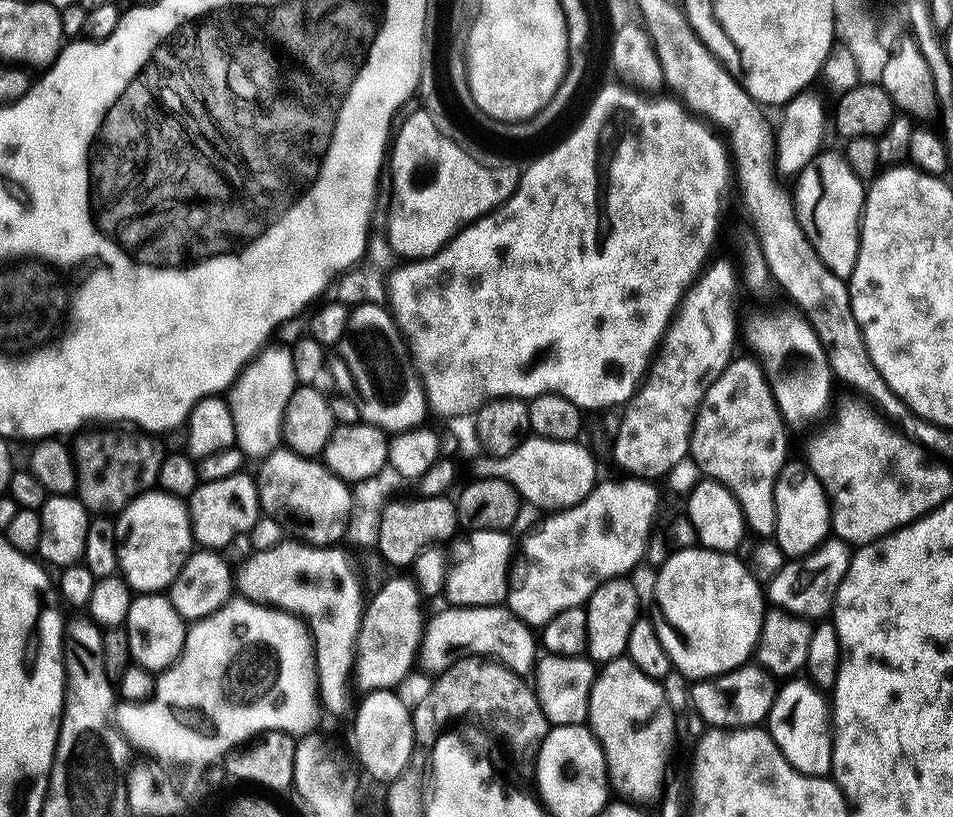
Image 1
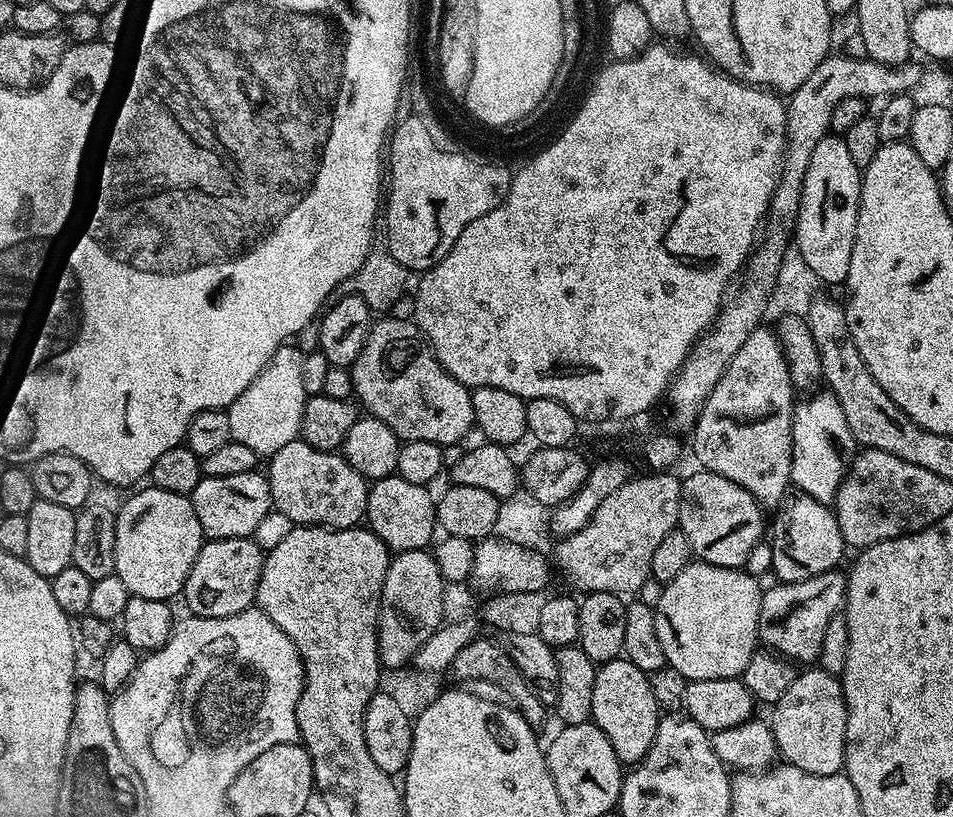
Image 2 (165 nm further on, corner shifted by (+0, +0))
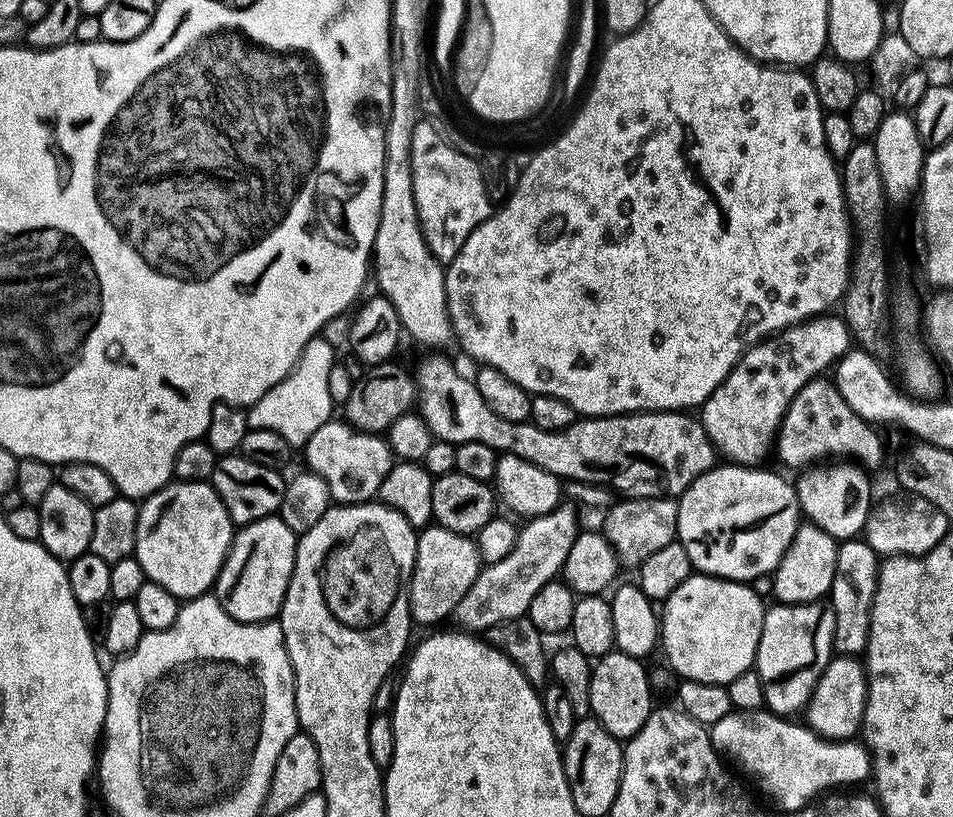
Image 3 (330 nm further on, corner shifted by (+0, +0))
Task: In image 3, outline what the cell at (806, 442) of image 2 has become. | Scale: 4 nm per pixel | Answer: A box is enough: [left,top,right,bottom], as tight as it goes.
[794,467,874,542]

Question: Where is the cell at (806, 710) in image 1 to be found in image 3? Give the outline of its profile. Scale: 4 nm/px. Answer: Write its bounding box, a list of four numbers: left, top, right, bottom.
[807,656,868,742]

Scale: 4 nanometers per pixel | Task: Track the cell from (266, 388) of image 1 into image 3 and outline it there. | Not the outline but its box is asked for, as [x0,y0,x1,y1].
[247,335,338,446]

